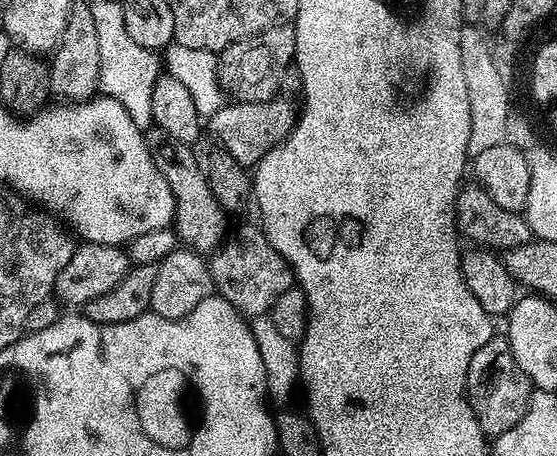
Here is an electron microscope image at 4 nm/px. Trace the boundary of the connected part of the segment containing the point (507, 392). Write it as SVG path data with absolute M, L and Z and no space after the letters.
M508 338L489 339L487 345L483 345L475 357L471 357L471 365L467 365L465 394L469 397L471 409L486 437L507 433L507 429L523 421L523 413L527 413L529 404L531 384L523 369L519 369L519 361L515 361L515 353L511 353Z

